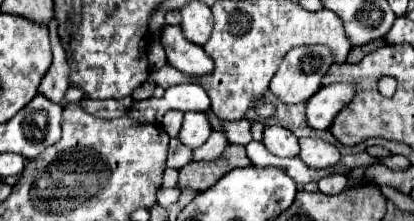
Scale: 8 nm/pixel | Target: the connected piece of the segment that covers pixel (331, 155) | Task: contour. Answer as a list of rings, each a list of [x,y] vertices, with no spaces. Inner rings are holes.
[[[299,138],[301,154],[299,158],[311,168],[327,168],[341,160],[341,154],[335,146],[317,140],[317,138]]]

